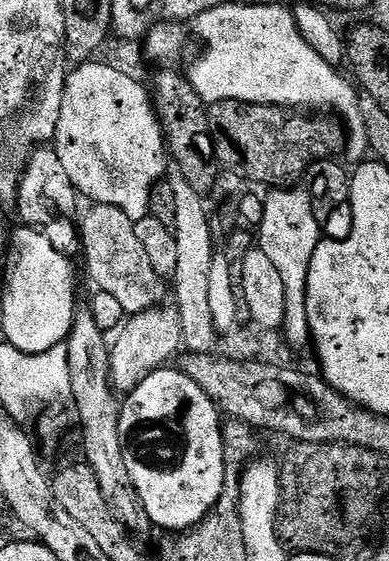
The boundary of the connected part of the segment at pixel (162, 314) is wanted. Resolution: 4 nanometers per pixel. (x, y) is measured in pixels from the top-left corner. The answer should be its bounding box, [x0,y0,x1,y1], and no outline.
[109,305,183,393]

